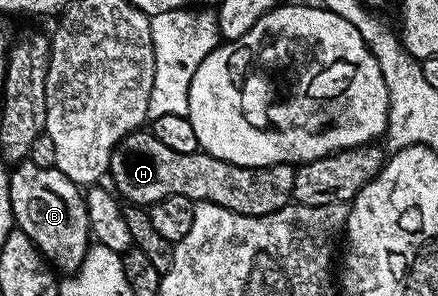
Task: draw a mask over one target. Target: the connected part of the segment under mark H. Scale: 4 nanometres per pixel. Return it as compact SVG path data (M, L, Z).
M137 131L127 133L116 144L108 164L108 173L115 192L133 205L147 207L158 199L166 199L166 195L186 195L186 199L197 203L209 201L238 215L261 217L285 209L290 204L296 169L291 165L243 169L240 165L212 157L203 151L174 151L166 147L166 143L158 143L151 131Z

